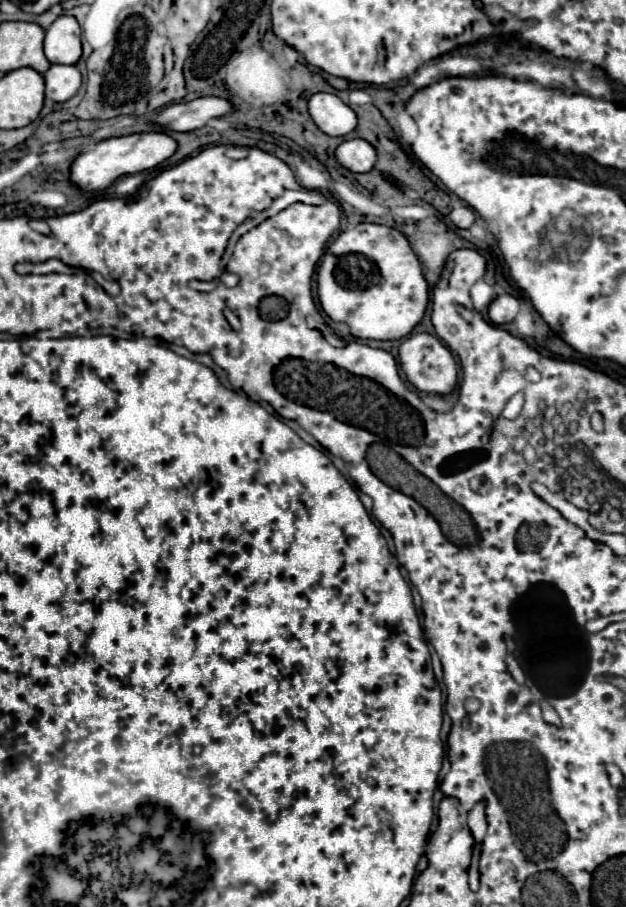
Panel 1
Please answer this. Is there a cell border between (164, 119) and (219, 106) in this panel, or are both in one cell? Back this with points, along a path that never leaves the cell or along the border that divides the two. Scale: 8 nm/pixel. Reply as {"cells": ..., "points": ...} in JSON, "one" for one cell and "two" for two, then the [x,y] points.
{"cells":"one","points":[[194,106]]}

